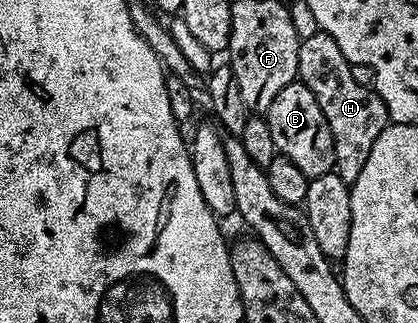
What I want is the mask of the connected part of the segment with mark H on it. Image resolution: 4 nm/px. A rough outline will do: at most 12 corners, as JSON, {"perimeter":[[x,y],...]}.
{"perimeter":[[321,32],[298,43],[298,77],[355,183],[390,114]]}

